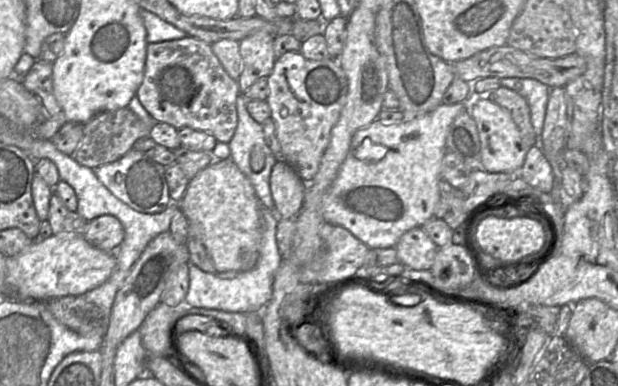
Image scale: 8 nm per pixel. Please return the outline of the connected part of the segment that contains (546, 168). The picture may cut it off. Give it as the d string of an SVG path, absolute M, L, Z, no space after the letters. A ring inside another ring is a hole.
M539 144L529 148L519 176L543 193L552 191L555 180L553 168Z

